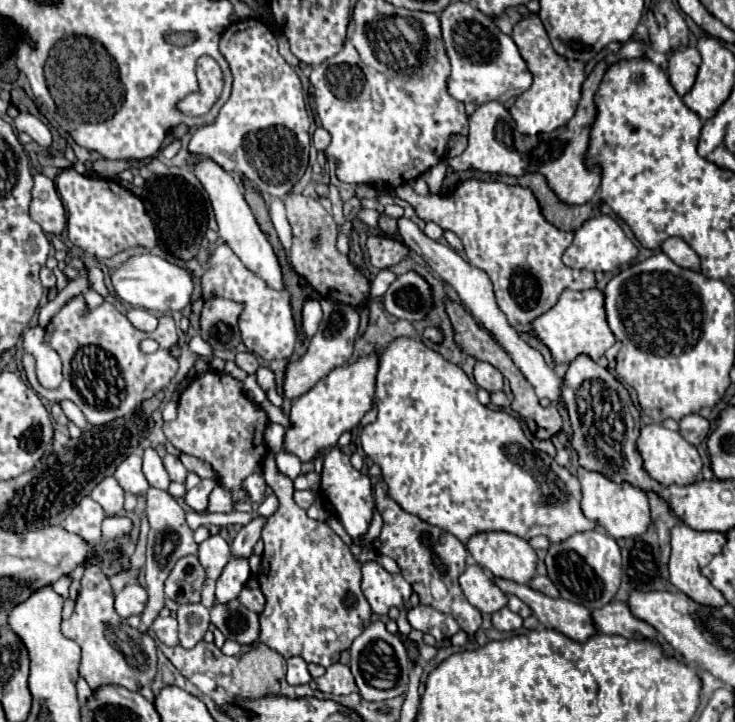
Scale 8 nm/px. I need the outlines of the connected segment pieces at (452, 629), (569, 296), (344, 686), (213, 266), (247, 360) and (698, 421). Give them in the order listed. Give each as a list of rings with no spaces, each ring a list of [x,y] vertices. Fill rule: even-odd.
[[[418,604],[416,608],[412,608],[408,612],[408,620],[410,620],[412,628],[432,634],[436,638],[436,642],[448,640],[456,632],[460,632],[458,622],[450,614],[442,614],[442,612],[434,610],[430,606],[424,606],[424,604]]]
[[[598,288],[592,290],[564,290],[554,308],[534,320],[536,338],[546,344],[558,364],[570,364],[578,354],[586,354],[592,360],[598,360],[614,342],[614,334],[606,322],[604,310],[604,292]]]
[[[340,662],[332,664],[330,668],[326,668],[326,674],[320,676],[320,678],[314,678],[310,682],[310,686],[314,690],[320,690],[324,694],[334,694],[334,696],[340,696],[340,694],[350,694],[354,692],[354,676],[350,672],[350,666],[344,666]]]
[[[226,244],[214,246],[214,250],[208,254],[208,264],[210,268],[202,276],[202,298],[218,296],[218,298],[228,298],[244,304],[244,310],[238,322],[244,346],[264,360],[276,360],[276,358],[288,360],[298,340],[290,298],[282,292],[268,288],[256,274],[246,270],[240,258]]]
[[[244,352],[244,354],[236,354],[236,364],[244,370],[244,372],[248,372],[248,374],[254,374],[256,370],[258,370],[258,360],[256,360],[256,356],[254,354],[250,354],[250,352]]]
[[[690,414],[684,416],[680,420],[680,434],[686,442],[698,446],[702,440],[706,440],[706,436],[710,434],[710,422],[698,414]]]

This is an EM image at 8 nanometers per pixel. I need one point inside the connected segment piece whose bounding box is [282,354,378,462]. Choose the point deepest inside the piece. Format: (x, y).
(336, 404)

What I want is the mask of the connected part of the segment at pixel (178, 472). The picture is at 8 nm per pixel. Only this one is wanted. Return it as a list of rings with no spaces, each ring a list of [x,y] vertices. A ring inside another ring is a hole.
[[[166,454],[166,456],[162,458],[162,462],[164,462],[166,472],[170,474],[170,480],[176,480],[176,482],[184,482],[184,480],[186,480],[188,470],[184,468],[184,464],[182,464],[182,462],[180,462],[176,456]]]

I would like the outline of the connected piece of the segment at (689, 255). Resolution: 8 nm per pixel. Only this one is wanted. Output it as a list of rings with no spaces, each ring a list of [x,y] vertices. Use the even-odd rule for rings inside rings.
[[[668,238],[662,244],[662,252],[668,254],[682,268],[688,268],[688,270],[698,270],[700,268],[698,254],[682,238]]]

